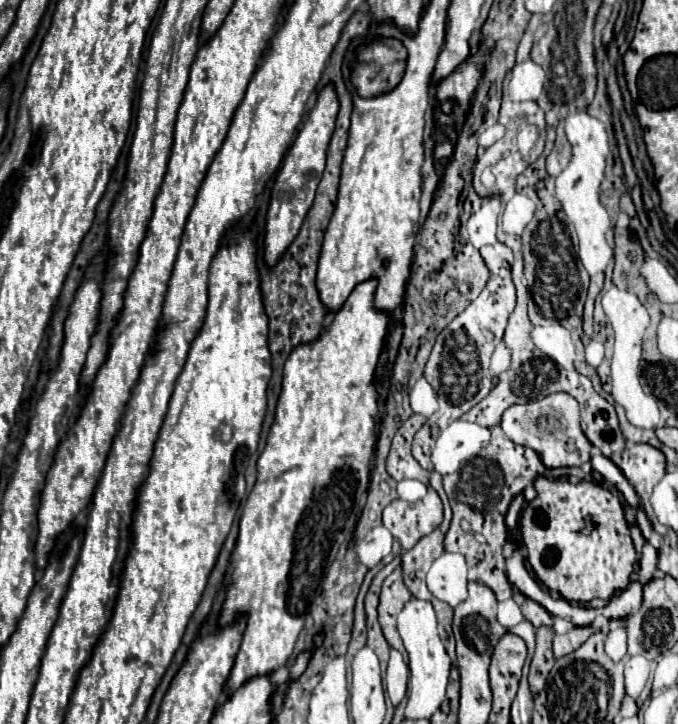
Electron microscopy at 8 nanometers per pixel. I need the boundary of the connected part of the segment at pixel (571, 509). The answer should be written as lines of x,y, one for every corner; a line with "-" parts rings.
539,476
539,480
535,480
535,490
535,500
523,506
519,530
523,536
523,544
527,546
527,560
537,578
549,590
559,592
571,602
591,602
593,598
609,600
615,592
627,588
627,584
631,582
633,566
637,562
637,552
629,536
629,526
625,522
621,502
609,490
587,480
571,484
569,480
547,480

